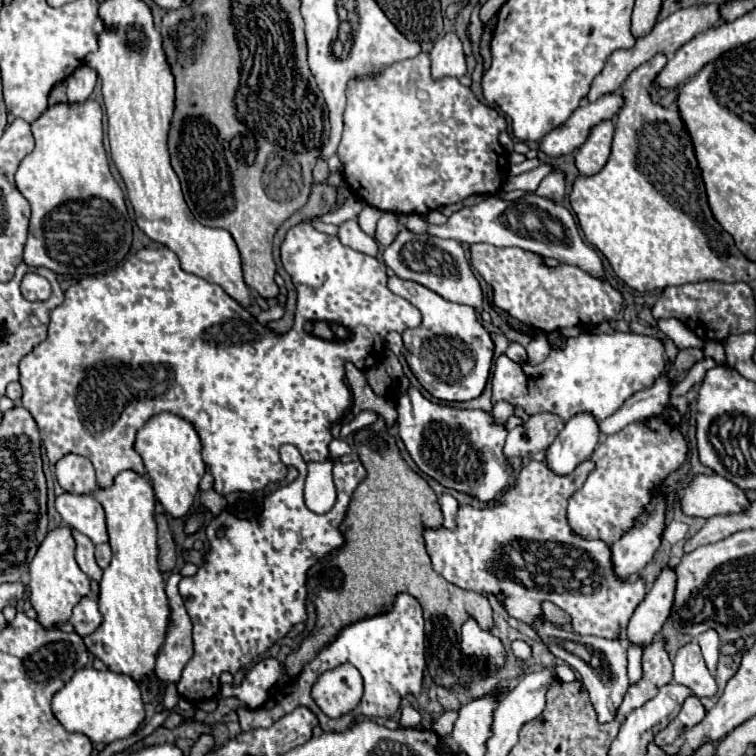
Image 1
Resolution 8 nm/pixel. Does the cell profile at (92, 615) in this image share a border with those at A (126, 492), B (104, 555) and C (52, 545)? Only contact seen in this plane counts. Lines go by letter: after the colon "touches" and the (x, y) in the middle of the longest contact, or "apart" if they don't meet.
A: touches (101, 616)
B: apart
C: touches (75, 606)

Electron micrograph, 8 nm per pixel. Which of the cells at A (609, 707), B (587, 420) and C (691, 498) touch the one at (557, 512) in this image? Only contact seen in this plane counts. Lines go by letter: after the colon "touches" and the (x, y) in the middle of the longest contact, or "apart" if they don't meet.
A: touches (593, 635)
B: touches (564, 474)
C: apart

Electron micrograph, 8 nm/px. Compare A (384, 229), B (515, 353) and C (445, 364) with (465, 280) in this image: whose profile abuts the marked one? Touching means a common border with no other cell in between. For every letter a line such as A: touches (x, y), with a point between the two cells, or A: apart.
A: touches (394, 238)
B: apart
C: touches (437, 292)

